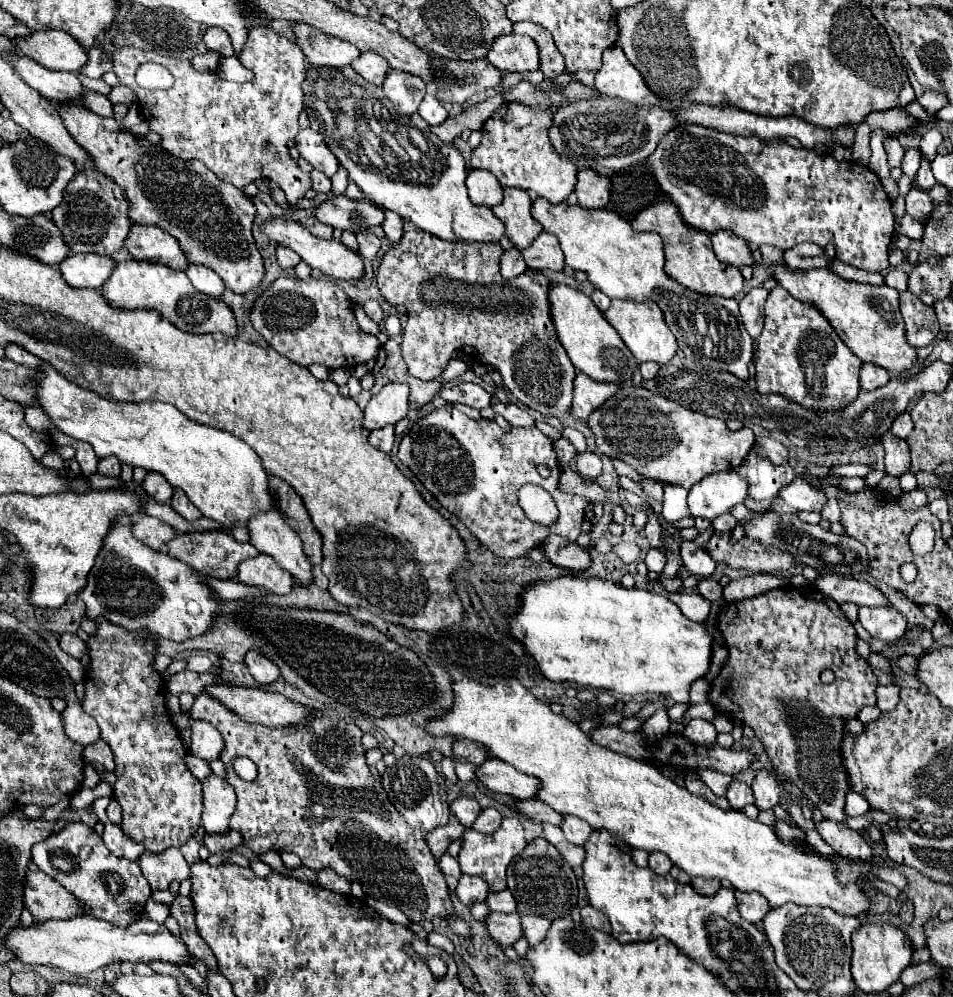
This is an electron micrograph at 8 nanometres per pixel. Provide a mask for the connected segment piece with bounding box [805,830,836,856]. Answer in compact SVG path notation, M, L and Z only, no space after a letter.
M816 830L805 831L805 838L821 854L826 856L836 854L835 850L821 838Z

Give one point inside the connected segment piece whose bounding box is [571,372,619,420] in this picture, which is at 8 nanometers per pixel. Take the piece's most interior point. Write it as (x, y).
(588, 394)

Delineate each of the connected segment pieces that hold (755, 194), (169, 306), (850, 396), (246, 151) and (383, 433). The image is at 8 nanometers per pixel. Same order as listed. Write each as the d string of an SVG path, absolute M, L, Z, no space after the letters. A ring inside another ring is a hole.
M687 124L687 126L681 126L679 130L671 130L661 140L659 150L661 150L661 166L649 166L649 168L653 170L653 174L655 174L657 182L661 184L663 192L677 206L679 216L683 218L683 222L687 226L691 226L695 230L701 230L701 232L707 232L707 234L713 234L715 230L729 230L729 232L735 232L737 236L745 238L751 244L771 244L771 246L783 248L783 250L789 250L789 248L793 248L795 244L799 244L803 240L815 242L819 246L827 246L829 242L835 242L835 246L837 246L837 260L841 260L845 264L851 264L851 266L863 268L863 270L871 270L871 272L881 272L881 270L885 270L889 266L889 262L887 262L887 250L889 250L889 244L891 244L891 240L895 236L891 200L885 194L879 176L873 170L869 170L867 166L857 164L857 162L837 162L831 154L817 154L813 148L793 148L783 138L759 140L757 136L753 138L753 136L725 134L725 132L719 132L715 128L705 128L705 126L699 126L699 124Z
M119 262L109 276L109 280L101 286L103 298L109 306L119 306L121 310L157 310L163 318L167 318L173 326L179 326L183 332L191 334L211 334L221 332L225 336L237 336L237 322L233 310L221 302L195 292L193 284L187 280L187 274L181 270L171 270L165 264L155 262Z
M779 284L765 302L765 326L755 340L755 382L757 392L779 394L821 414L847 408L859 394L861 360L849 352L831 324L811 304L795 300Z
M251 26L245 48L239 56L243 66L255 72L253 82L237 84L221 80L217 74L199 74L193 70L191 62L177 60L177 58L165 58L157 52L137 50L137 48L117 48L113 52L113 72L117 74L119 82L123 86L129 86L139 96L139 108L145 120L149 122L151 130L161 134L161 146L171 152L173 156L181 160L201 160L209 170L217 174L219 180L235 184L237 188L247 186L249 182L257 178L273 180L287 196L289 204L299 202L305 192L311 188L311 178L303 170L299 170L297 162L287 152L287 140L295 138L299 132L299 112L303 110L303 90L301 84L305 80L305 56L303 50L291 42L289 38L275 34L271 28L263 26ZM143 62L157 62L163 64L175 78L175 84L169 90L145 90L137 86L135 82L135 70Z
M387 426L387 428L379 428L379 430L371 430L369 432L369 444L379 448L381 452L391 452L393 448L393 426Z

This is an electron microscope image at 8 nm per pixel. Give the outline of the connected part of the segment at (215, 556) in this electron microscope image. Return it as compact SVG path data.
M211 530L211 532L191 532L191 534L179 534L167 544L167 552L189 566L193 566L197 572L213 576L213 578L235 578L237 576L237 566L247 560L257 556L257 548L253 544L241 544L237 542L227 530Z

